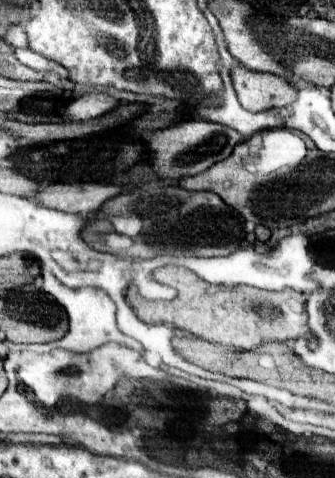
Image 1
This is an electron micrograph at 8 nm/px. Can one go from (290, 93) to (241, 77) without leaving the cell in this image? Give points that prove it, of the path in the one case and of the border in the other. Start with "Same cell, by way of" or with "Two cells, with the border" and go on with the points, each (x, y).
Same cell, by way of (265, 85)

